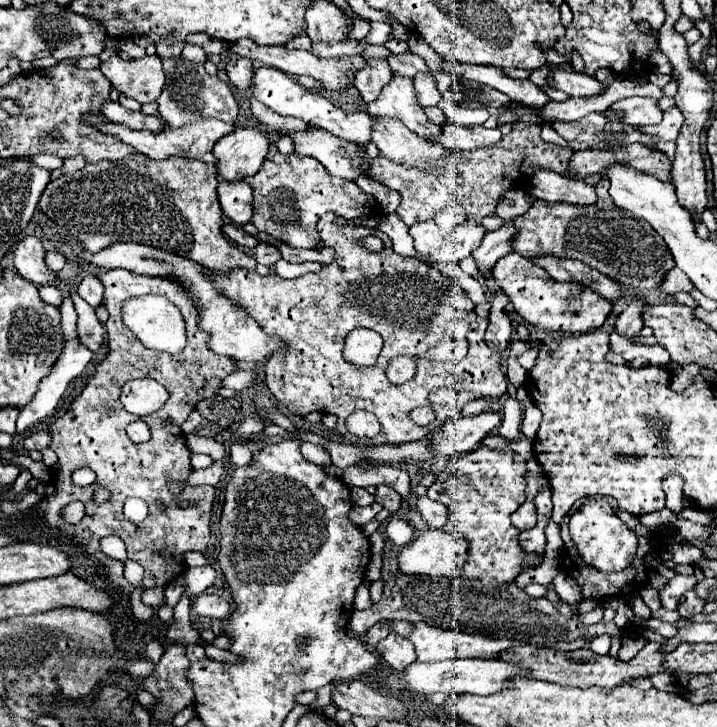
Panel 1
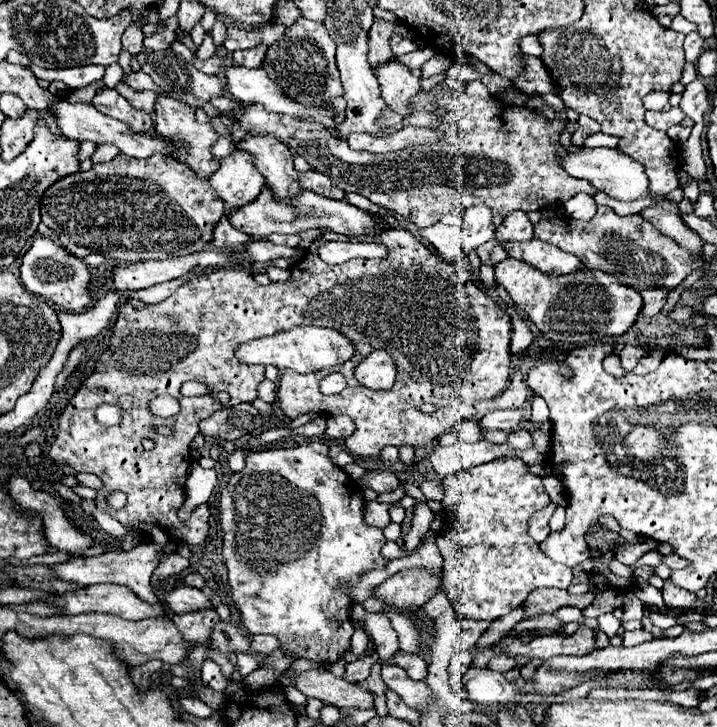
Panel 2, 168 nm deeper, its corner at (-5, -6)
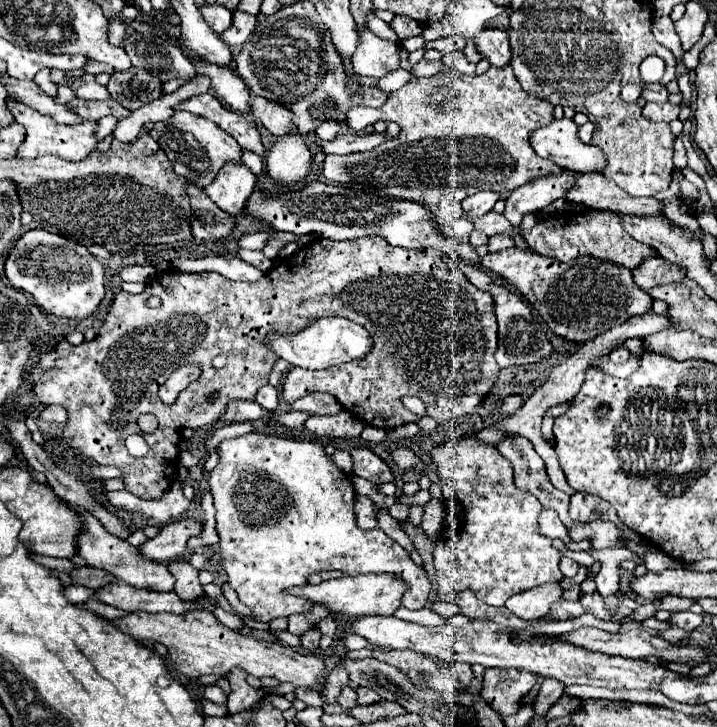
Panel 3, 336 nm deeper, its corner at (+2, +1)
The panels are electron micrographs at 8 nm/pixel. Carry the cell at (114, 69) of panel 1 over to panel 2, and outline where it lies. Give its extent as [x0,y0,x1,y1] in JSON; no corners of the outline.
[155,94,219,178]

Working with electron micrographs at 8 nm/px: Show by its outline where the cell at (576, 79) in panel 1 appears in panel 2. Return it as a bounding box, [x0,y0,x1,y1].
[513,56,561,96]

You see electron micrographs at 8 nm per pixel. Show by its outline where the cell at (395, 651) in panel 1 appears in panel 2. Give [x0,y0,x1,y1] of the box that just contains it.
[393,650,427,680]

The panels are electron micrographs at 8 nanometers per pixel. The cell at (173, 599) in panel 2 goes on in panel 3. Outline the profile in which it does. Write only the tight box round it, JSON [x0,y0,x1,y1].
[76,509,174,591]

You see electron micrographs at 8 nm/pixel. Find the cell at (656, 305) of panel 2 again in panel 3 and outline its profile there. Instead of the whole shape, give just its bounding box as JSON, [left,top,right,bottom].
[632,257,686,291]

